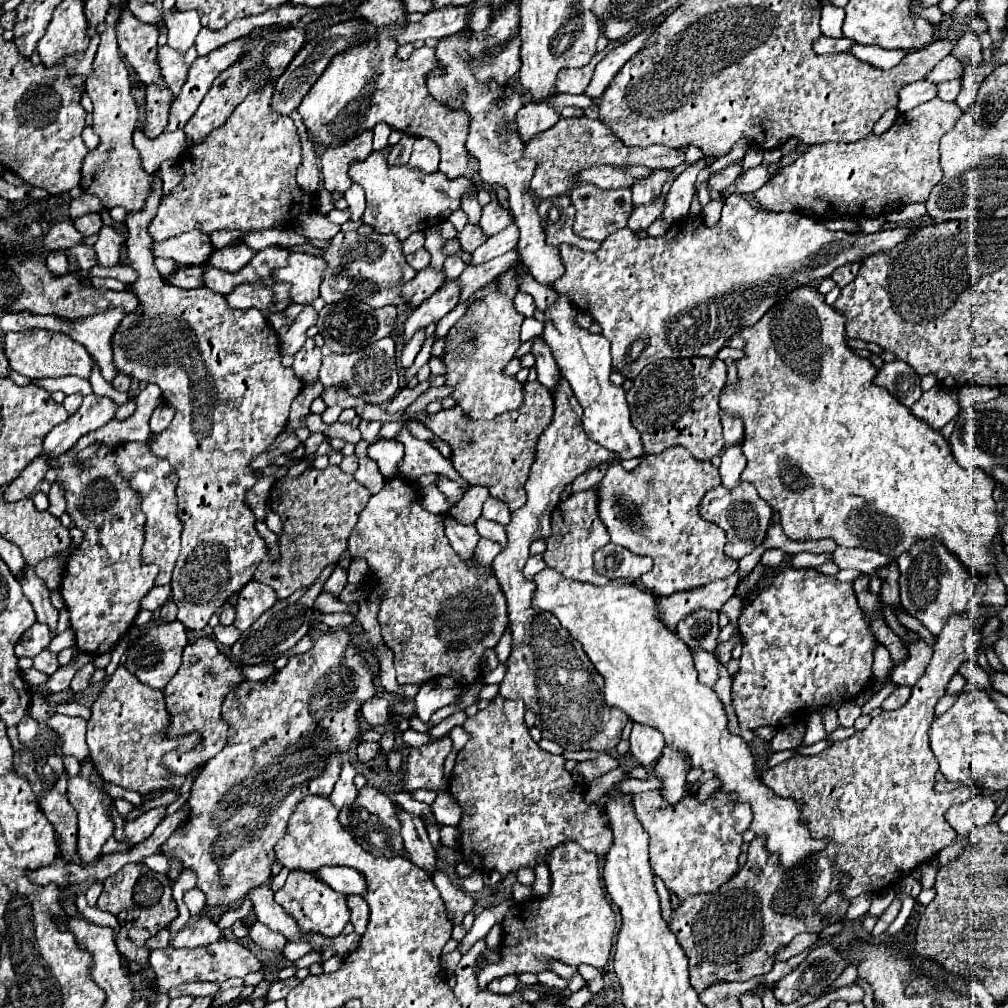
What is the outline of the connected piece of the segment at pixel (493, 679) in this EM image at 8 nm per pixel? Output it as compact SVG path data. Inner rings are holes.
M499 663L499 665L492 670L491 672L487 673L484 677L484 683L485 684L496 684L496 683L500 683L506 673L506 663Z

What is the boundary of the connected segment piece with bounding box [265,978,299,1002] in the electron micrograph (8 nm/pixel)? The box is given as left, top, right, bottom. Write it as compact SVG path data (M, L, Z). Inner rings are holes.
M289 978L289 980L283 980L283 982L271 982L269 986L269 992L265 994L265 1002L275 1002L275 1000L281 1000L287 996L287 992L291 988L295 988L299 980L297 978Z

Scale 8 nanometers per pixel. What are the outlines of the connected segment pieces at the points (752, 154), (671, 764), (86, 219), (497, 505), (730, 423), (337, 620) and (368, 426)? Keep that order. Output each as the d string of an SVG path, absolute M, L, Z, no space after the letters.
M747 150L747 154L745 154L743 160L741 160L741 168L743 168L741 174L743 174L745 170L749 170L749 168L759 166L761 160L763 160L763 152L761 152L761 150Z
M663 750L661 758L655 764L655 778L661 782L659 792L667 800L669 806L675 806L681 802L681 798L687 794L685 790L685 776L689 772L689 766L677 758L677 750Z
M85 214L85 216L79 216L73 220L77 232L81 232L83 236L93 236L99 232L99 228L103 226L101 222L101 216L99 214Z
M487 498L487 502L483 504L482 508L482 516L485 518L489 518L489 520L495 520L495 522L499 522L499 524L507 524L509 522L509 516L511 516L511 510L505 506L505 504L501 504L501 500L497 500L497 498Z
M721 412L723 416L723 438L725 442L731 446L731 444L741 444L741 438L743 438L743 426L741 426L741 418L733 418L725 412Z
M337 612L333 614L322 614L322 623L328 625L332 629L348 628L354 621L354 617L350 614Z
M361 420L361 424L359 424L361 438L365 442L369 442L369 444L379 442L379 430L381 430L381 426L383 426L383 422L380 421L365 422L365 420Z

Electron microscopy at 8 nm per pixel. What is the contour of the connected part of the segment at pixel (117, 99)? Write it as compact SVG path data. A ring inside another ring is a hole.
M117 8L109 10L107 32L101 34L99 50L93 60L93 72L85 82L85 92L93 100L93 130L101 138L101 142L95 150L89 150L89 154L85 156L79 186L87 194L97 196L107 210L121 206L129 214L133 214L145 208L145 202L153 192L155 174L143 170L141 156L133 146L133 132L139 126L139 108L135 98L131 96L131 82L125 60L117 48L115 38L117 14L119 14Z

